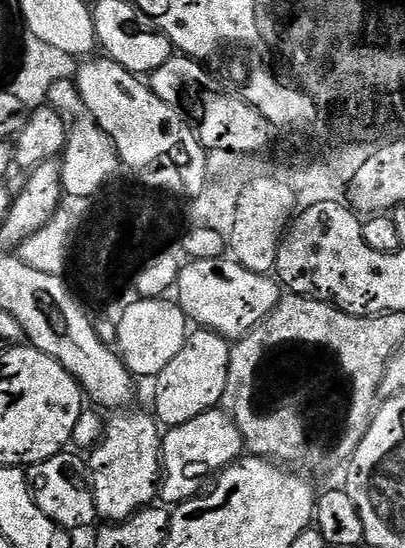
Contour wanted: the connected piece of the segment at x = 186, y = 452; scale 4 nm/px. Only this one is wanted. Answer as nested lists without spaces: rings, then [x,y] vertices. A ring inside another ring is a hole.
[[[224,410],[204,412],[191,422],[183,422],[177,428],[168,429],[161,441],[163,475],[159,485],[160,499],[166,505],[176,506],[198,495],[197,480],[204,476],[212,477],[234,463],[242,455],[241,440],[242,429],[232,415]]]

